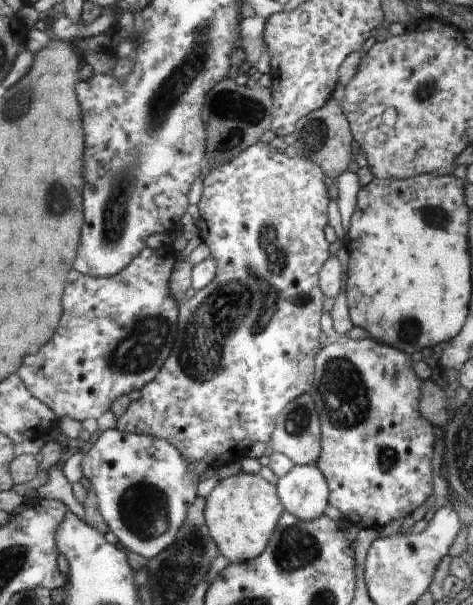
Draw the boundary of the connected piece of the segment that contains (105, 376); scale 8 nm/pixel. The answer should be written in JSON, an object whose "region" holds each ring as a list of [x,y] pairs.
{"region":[[[162,245],[159,248],[148,248],[143,250],[127,266],[127,268],[121,270],[120,273],[114,274],[110,277],[90,277],[81,276],[79,280],[71,283],[67,294],[65,294],[65,306],[64,316],[60,322],[60,328],[56,332],[56,336],[53,340],[45,345],[36,355],[29,356],[29,360],[21,366],[19,374],[21,378],[24,378],[25,384],[32,390],[32,393],[40,398],[45,404],[48,404],[54,411],[56,411],[58,418],[74,418],[81,422],[86,418],[98,419],[106,410],[111,408],[111,404],[115,402],[117,396],[121,394],[129,394],[132,390],[141,390],[145,385],[153,381],[157,373],[164,366],[164,362],[168,360],[168,357],[172,354],[172,346],[176,342],[177,335],[179,333],[179,316],[180,308],[177,308],[177,304],[173,302],[173,295],[171,294],[169,283],[170,276],[173,272],[173,265],[177,258],[177,251],[170,245]]]}

